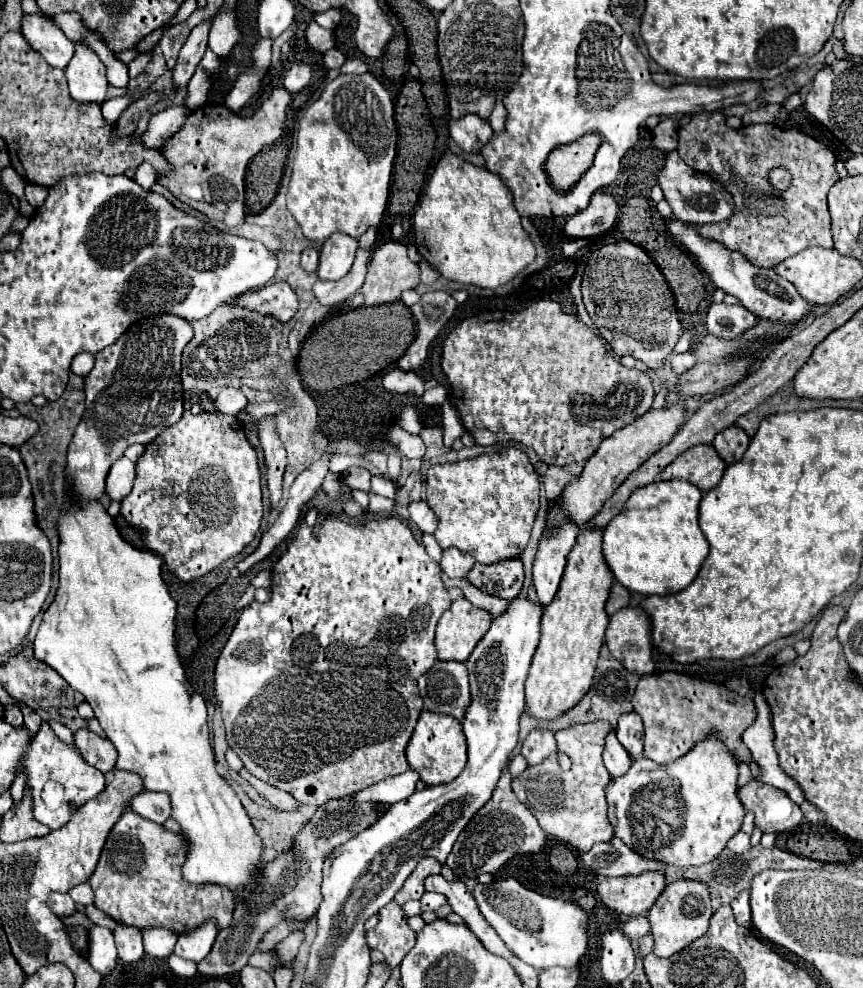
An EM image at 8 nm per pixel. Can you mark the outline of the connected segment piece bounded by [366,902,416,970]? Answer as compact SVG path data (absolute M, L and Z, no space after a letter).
M396 902L384 906L380 912L380 922L374 930L366 932L368 946L380 950L386 956L386 964L394 970L402 958L414 948L416 934L406 924L406 916Z

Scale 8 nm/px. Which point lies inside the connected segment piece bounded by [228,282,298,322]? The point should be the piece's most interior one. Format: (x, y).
(281, 303)

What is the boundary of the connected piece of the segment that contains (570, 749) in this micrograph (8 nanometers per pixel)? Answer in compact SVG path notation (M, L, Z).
M604 720L564 728L556 732L556 746L558 752L568 754L572 762L570 770L564 772L558 764L556 754L550 754L542 764L526 768L520 778L512 780L514 794L522 804L530 808L532 818L536 816L534 824L542 826L542 830L548 832L550 838L566 842L580 852L588 852L594 844L608 842L614 836L614 828L606 816L608 806L604 796L610 774L602 762L602 748L608 732L612 732L612 724L606 724Z

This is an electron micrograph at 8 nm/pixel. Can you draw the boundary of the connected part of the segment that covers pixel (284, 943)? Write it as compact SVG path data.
M296 931L276 945L275 950L284 965L290 965L295 959L304 937L303 932Z

